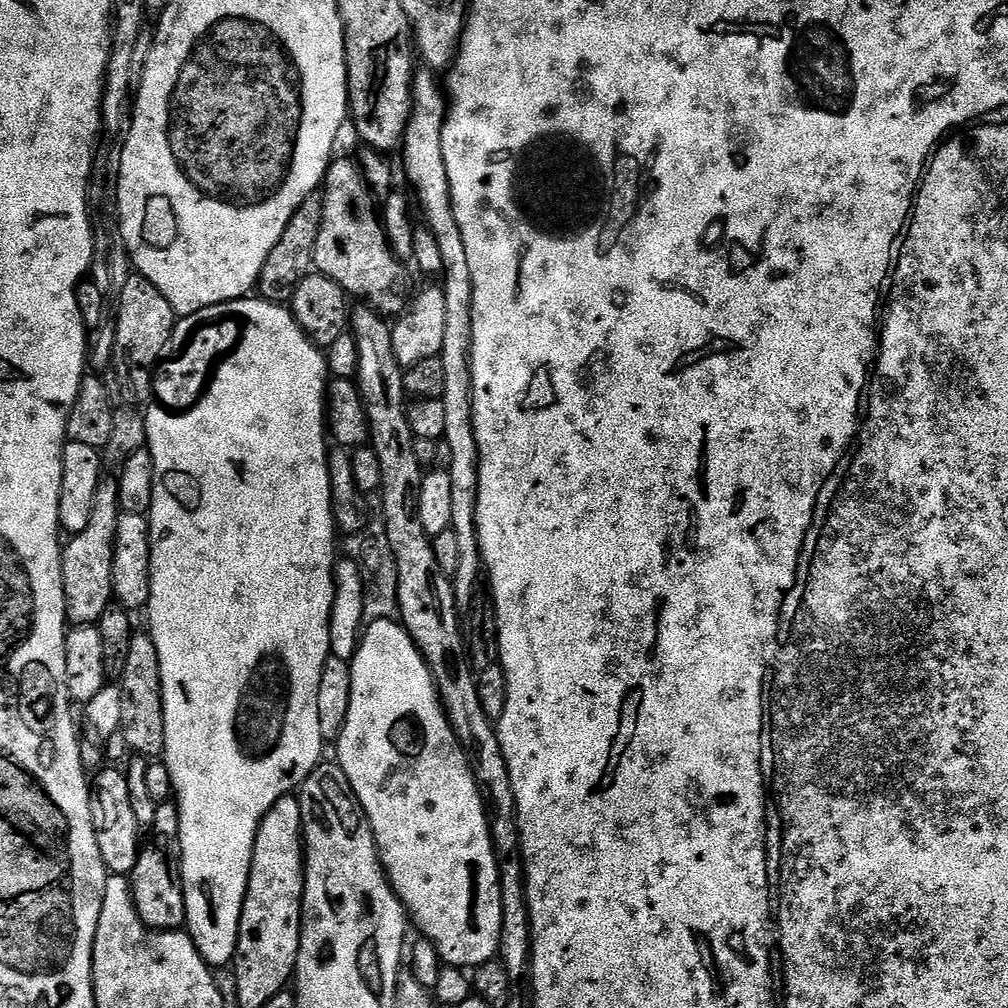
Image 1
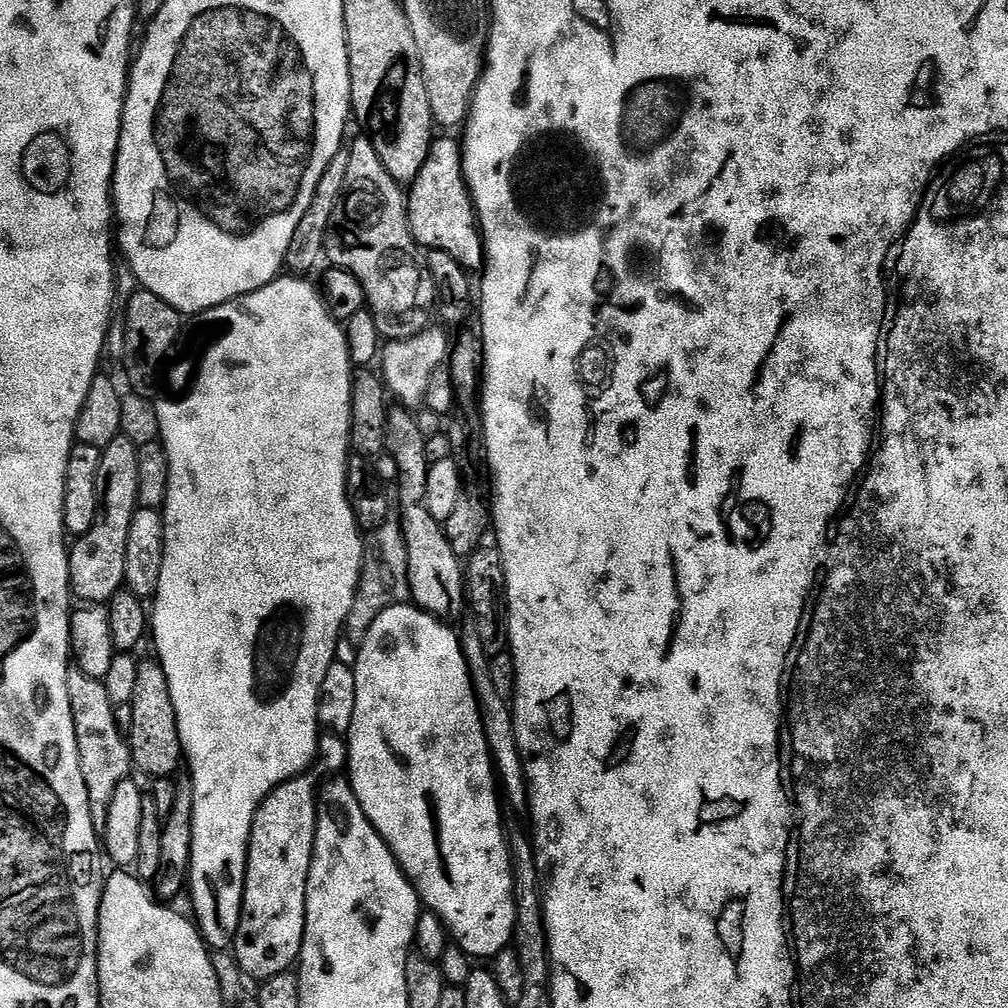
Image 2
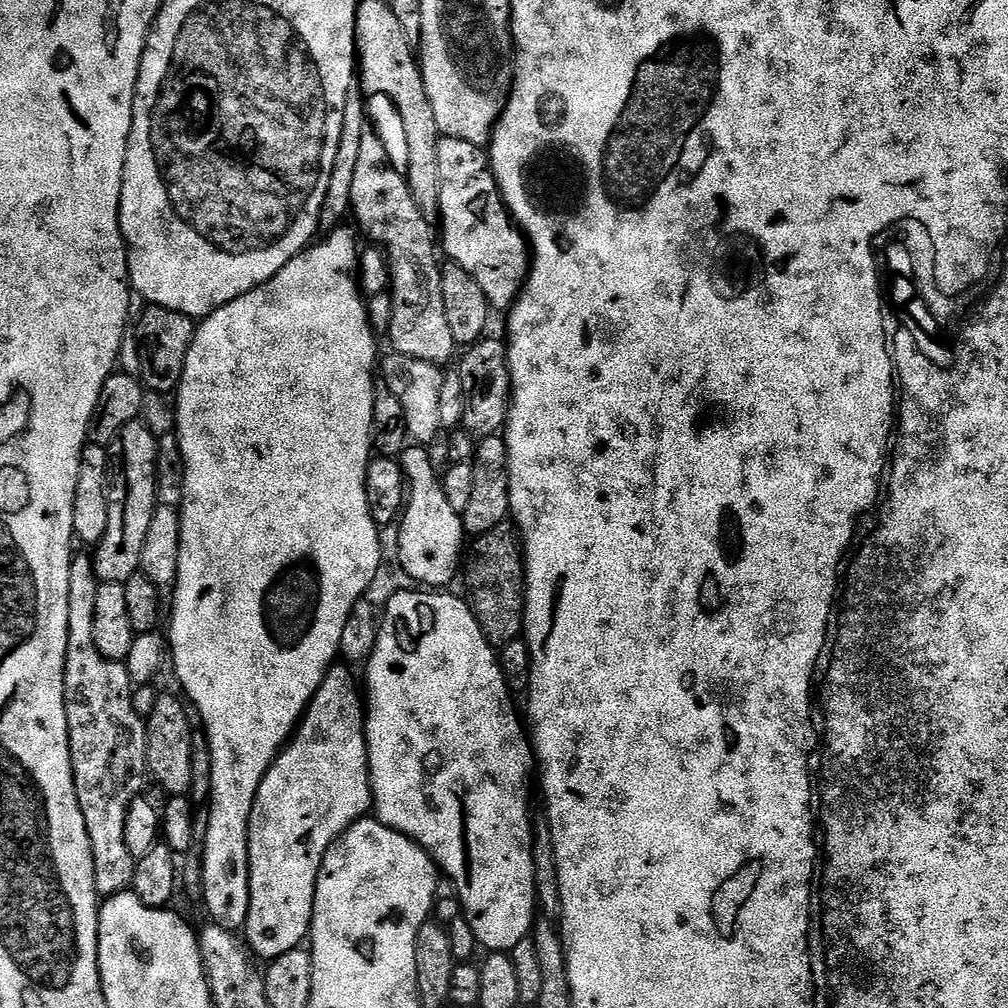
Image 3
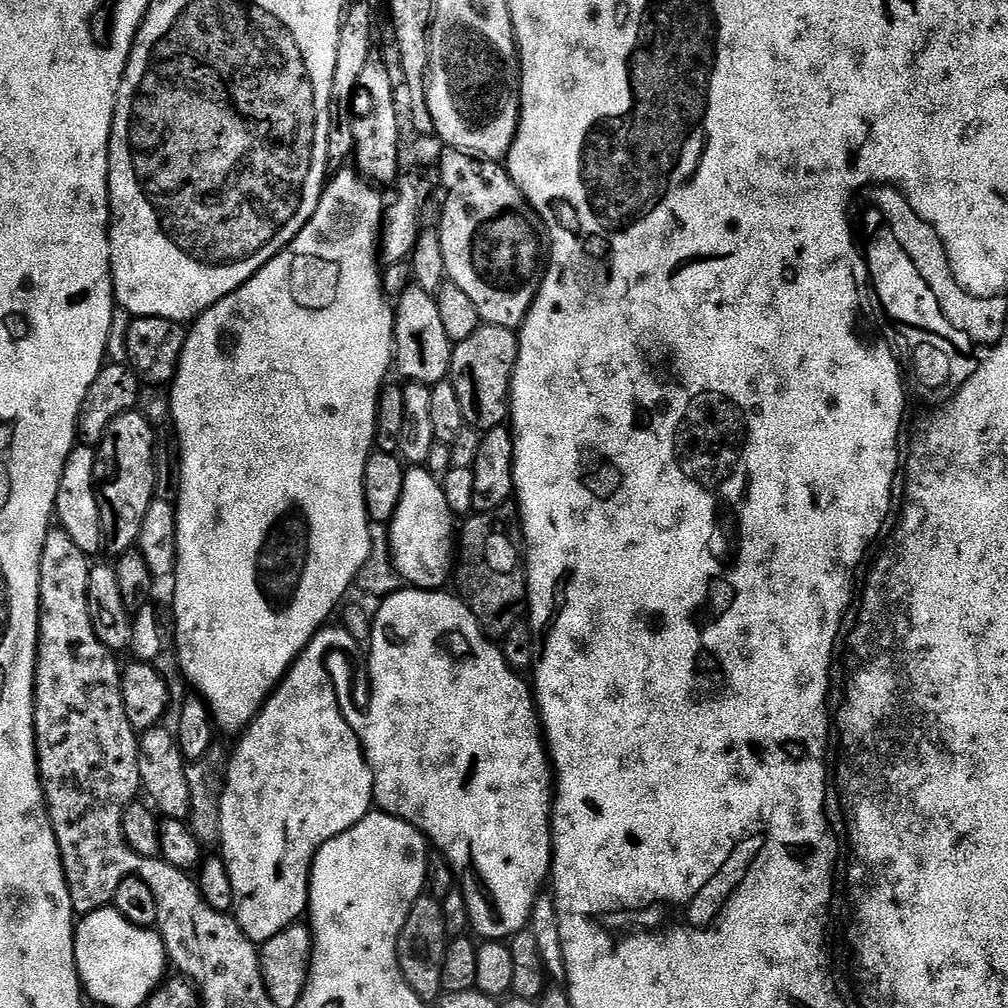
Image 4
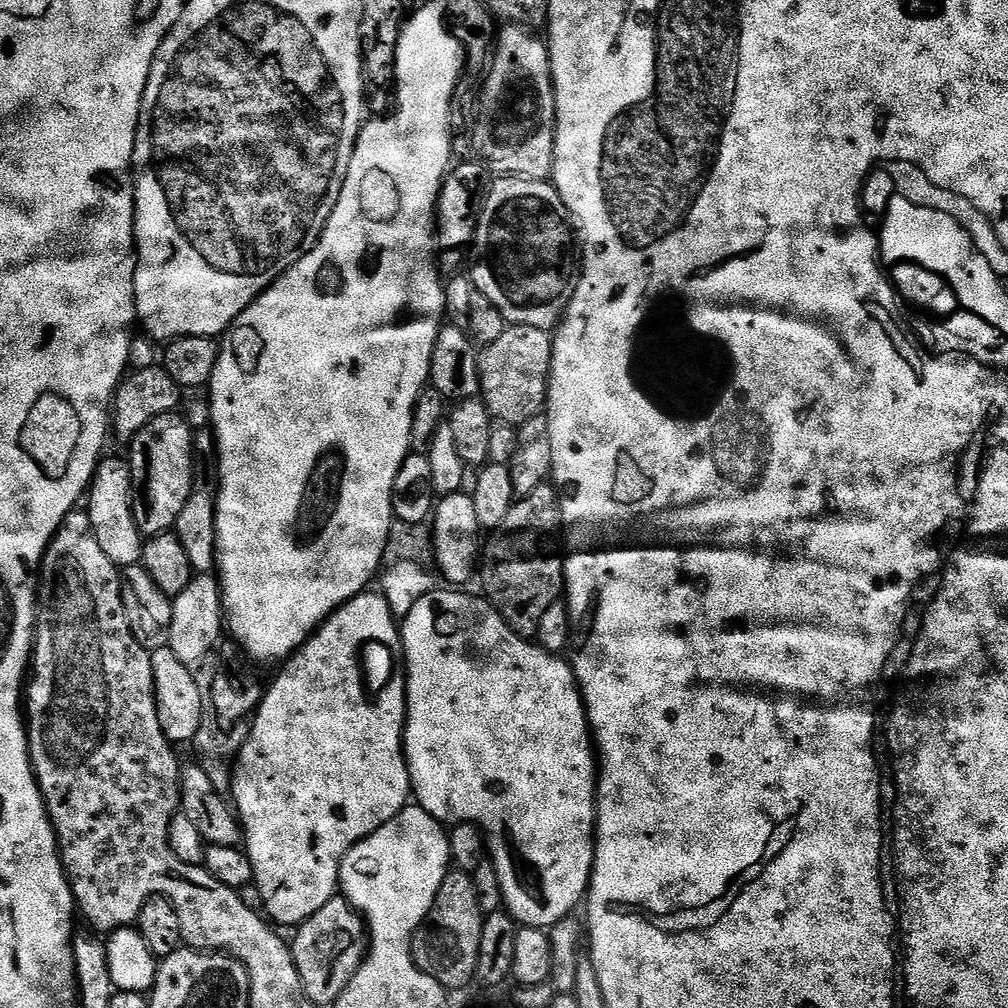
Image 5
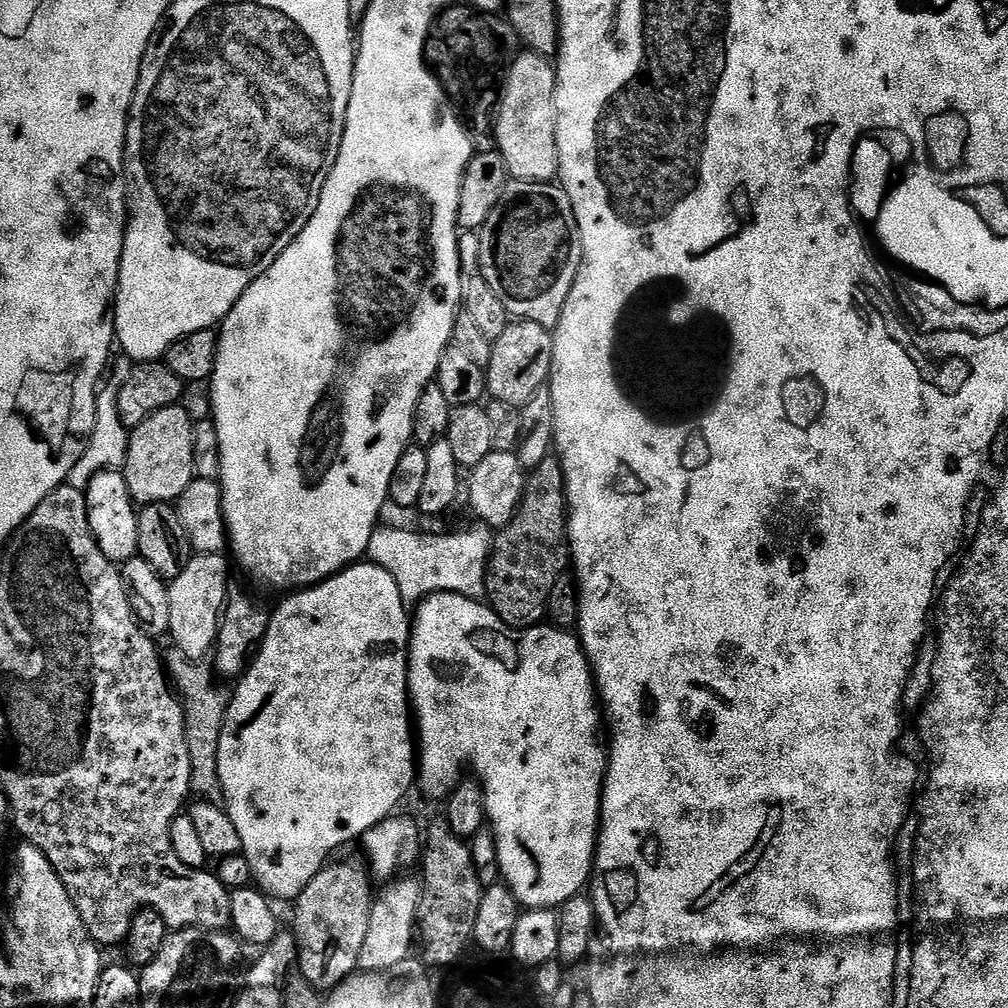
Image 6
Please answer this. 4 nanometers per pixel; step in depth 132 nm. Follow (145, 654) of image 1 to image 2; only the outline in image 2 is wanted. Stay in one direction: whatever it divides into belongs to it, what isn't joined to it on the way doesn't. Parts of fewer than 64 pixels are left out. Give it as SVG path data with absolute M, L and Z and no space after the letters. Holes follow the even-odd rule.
M141 659L137 663L137 678L130 703L132 721L126 724L128 748L132 751L132 762L137 773L145 772L148 778L168 778L182 764L182 749L178 722L174 714L174 702L170 698L170 682L159 659Z

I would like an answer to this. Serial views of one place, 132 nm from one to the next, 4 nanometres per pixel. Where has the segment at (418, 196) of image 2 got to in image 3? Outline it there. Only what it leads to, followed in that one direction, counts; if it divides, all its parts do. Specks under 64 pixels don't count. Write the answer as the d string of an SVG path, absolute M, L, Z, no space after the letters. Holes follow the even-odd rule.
M440 136L436 141L436 165L440 185L440 210L438 225L444 231L444 252L451 263L461 268L477 283L478 290L488 299L489 309L509 309L519 295L530 267L530 244L523 232L514 223L504 197L492 174L490 156L483 147L457 138Z

